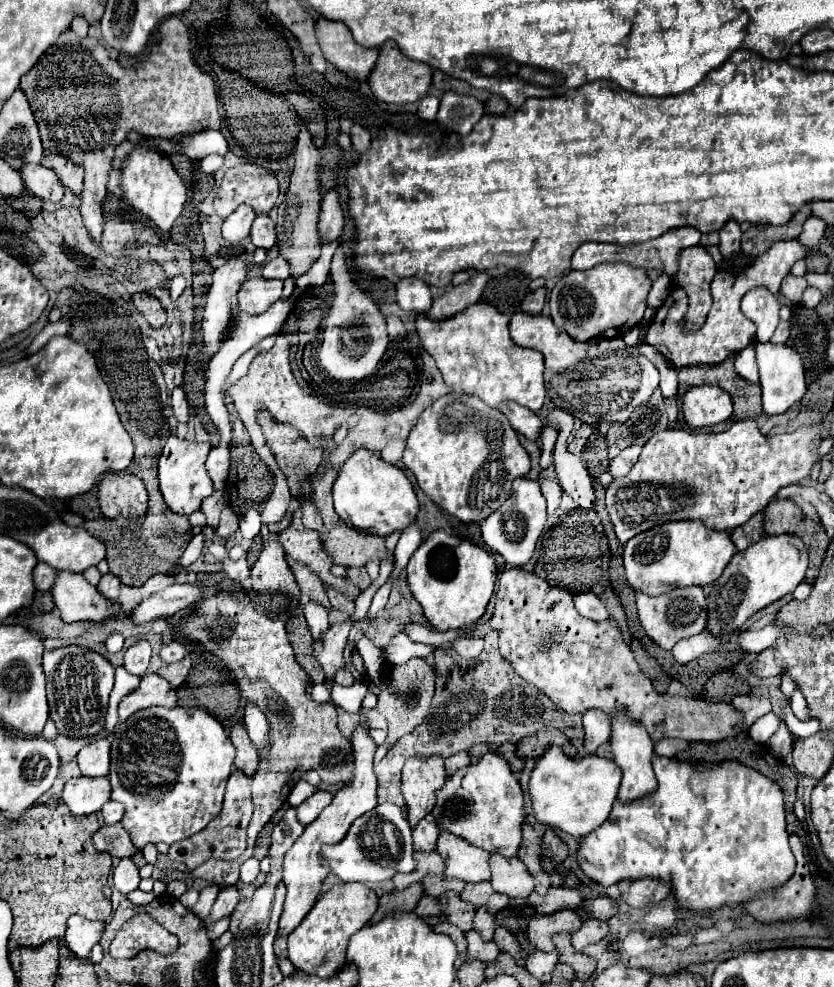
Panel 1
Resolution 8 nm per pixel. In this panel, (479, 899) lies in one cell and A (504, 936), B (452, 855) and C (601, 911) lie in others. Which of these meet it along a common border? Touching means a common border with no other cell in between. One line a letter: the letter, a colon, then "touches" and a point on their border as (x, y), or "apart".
A: apart
B: touches (478, 882)
C: apart

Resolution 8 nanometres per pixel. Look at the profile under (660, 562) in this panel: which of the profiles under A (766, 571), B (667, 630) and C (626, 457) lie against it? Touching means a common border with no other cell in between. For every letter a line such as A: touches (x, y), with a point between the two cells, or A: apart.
A: touches (725, 567)
B: touches (686, 586)
C: apart

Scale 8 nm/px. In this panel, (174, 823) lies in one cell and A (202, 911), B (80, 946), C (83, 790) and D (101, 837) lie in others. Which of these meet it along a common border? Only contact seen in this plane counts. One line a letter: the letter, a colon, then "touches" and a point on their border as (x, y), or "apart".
A: apart
B: apart
C: touches (111, 787)
D: touches (129, 835)

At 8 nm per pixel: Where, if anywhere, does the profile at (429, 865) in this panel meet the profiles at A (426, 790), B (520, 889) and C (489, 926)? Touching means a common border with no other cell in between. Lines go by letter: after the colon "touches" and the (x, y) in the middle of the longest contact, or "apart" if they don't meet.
A: apart
B: apart
C: apart

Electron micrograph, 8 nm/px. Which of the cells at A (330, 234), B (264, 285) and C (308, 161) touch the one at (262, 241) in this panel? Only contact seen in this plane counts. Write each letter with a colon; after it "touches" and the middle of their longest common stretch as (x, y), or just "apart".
A: apart
B: apart
C: touches (275, 231)

